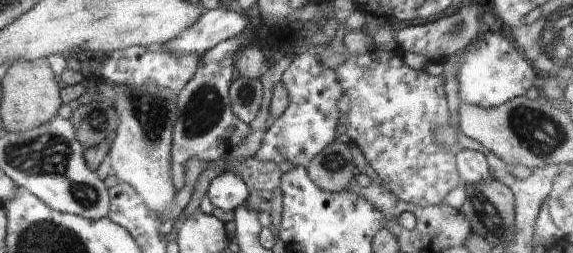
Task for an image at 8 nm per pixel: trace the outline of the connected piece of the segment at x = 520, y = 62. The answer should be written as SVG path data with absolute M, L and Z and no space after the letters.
M486 29L481 38L472 43L467 50L467 54L461 58L457 66L457 82L462 102L483 108L498 107L512 98L526 95L527 90L533 85L539 85L538 72L515 45L503 38L499 29Z

